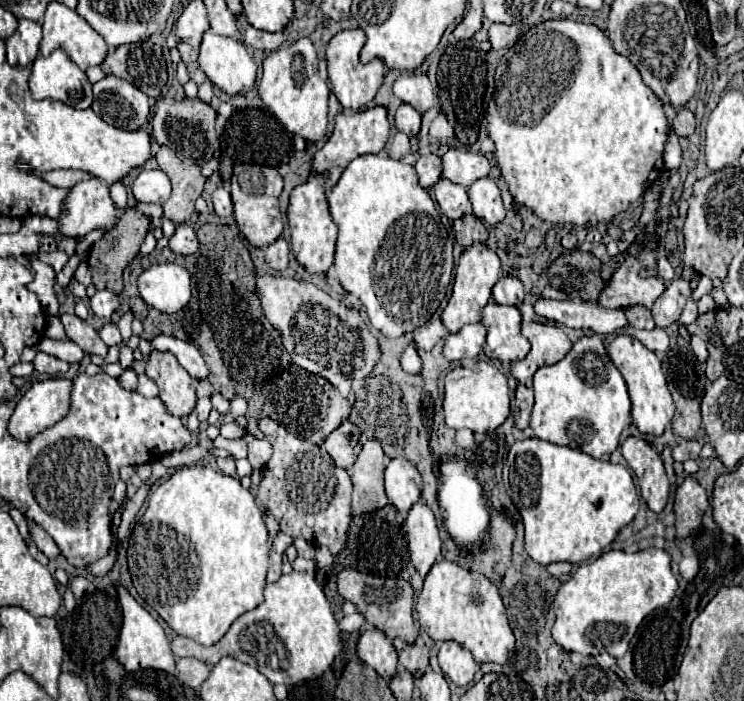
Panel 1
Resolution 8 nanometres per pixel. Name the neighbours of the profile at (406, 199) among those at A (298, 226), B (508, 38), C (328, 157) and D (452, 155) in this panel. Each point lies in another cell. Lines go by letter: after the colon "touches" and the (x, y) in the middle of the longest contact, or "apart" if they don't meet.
A: touches (337, 230)
B: apart
C: touches (350, 162)
D: apart

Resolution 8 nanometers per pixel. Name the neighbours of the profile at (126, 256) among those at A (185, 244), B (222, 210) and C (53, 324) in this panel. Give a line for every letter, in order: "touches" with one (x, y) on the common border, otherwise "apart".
A: apart
B: apart
C: apart

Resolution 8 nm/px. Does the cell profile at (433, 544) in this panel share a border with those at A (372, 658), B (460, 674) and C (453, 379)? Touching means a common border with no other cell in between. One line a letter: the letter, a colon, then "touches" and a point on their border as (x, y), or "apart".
A: apart
B: apart
C: apart

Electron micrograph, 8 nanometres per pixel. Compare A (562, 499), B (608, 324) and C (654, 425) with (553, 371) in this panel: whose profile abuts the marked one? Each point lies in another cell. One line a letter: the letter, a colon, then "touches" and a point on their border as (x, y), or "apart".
A: touches (570, 448)
B: touches (594, 333)
C: touches (624, 382)

